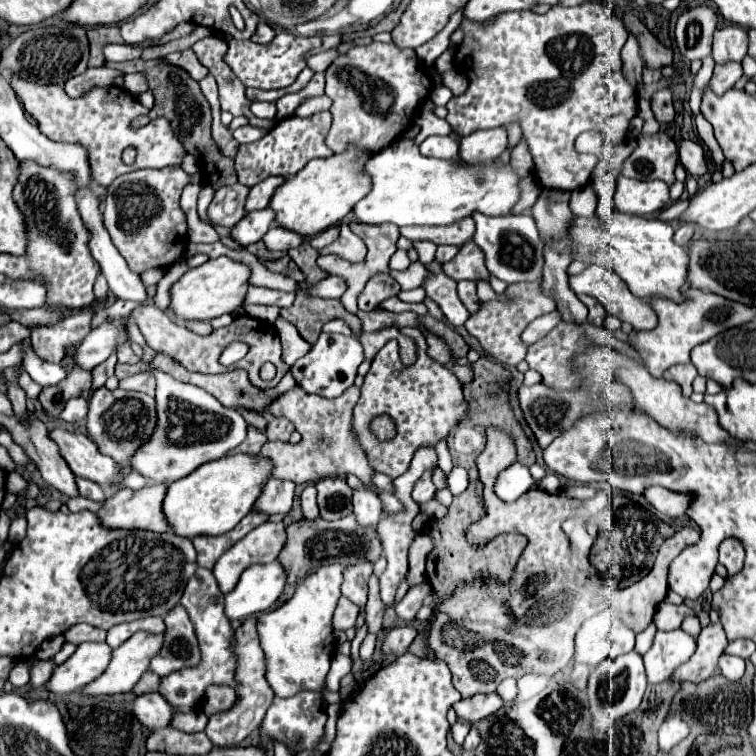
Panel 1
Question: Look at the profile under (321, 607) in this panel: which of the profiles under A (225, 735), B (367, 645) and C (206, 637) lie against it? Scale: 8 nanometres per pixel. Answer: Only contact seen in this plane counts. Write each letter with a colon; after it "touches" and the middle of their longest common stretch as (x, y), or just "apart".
A: touches (264, 657)
B: apart
C: apart

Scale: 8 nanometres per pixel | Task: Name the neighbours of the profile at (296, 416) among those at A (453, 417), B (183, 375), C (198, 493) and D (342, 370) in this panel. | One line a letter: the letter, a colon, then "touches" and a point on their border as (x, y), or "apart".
A: touches (355, 437)
B: touches (277, 397)
C: touches (270, 463)
D: touches (319, 395)

